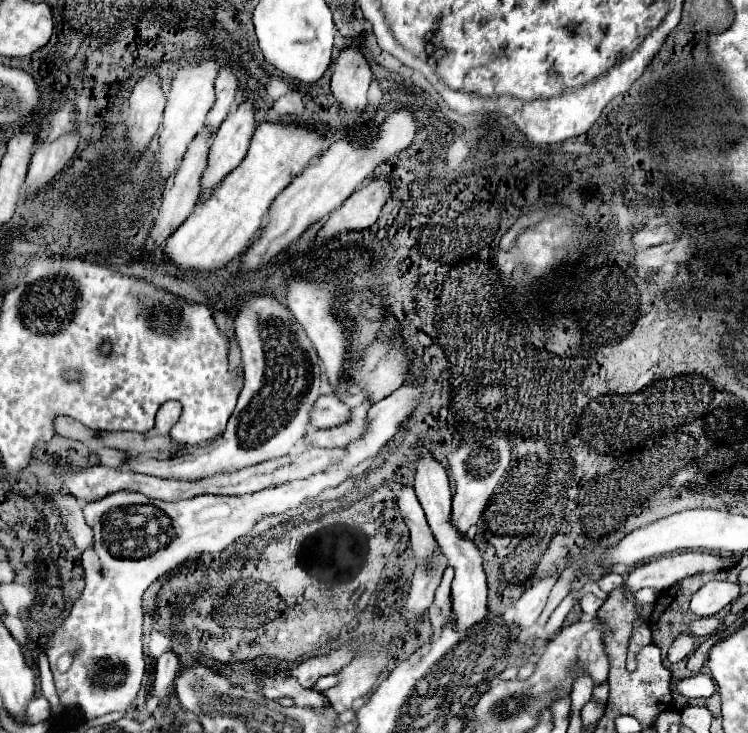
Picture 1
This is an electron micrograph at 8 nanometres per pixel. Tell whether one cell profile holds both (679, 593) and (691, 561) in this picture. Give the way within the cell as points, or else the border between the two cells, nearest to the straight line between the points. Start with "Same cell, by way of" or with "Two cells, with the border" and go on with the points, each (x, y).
Two cells, with the border (660, 591), (671, 588), (680, 580), (684, 580), (684, 578), (701, 573), (724, 571), (731, 566)

